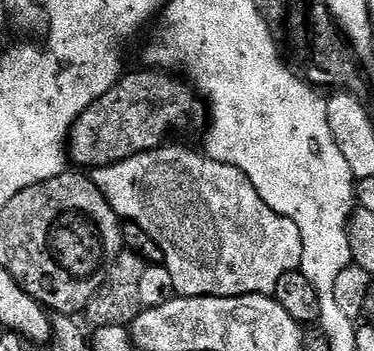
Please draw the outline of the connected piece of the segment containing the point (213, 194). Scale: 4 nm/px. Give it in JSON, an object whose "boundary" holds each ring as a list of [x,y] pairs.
{"boundary":[[[173,143],[107,168],[93,169],[94,184],[108,198],[118,217],[135,223],[140,230],[148,230],[156,238],[156,246],[164,250],[164,267],[172,274],[178,296],[271,295],[284,274],[302,267],[304,242],[296,222],[276,214],[236,166],[216,162],[201,151],[193,152]]]}

